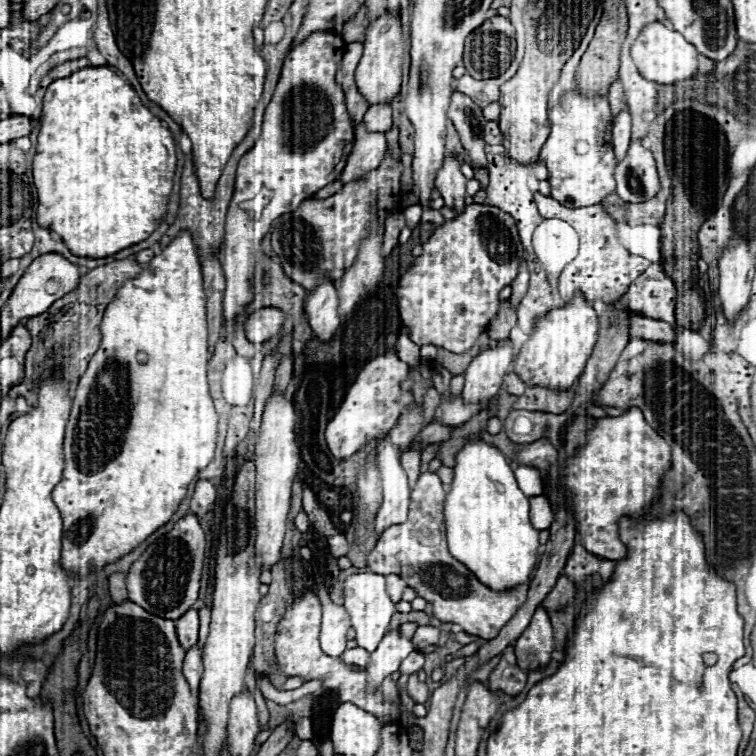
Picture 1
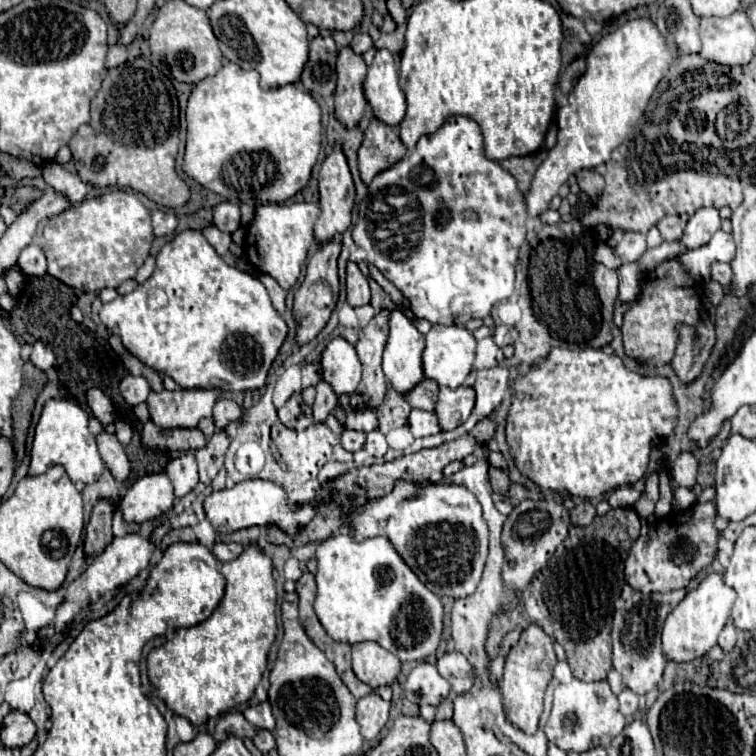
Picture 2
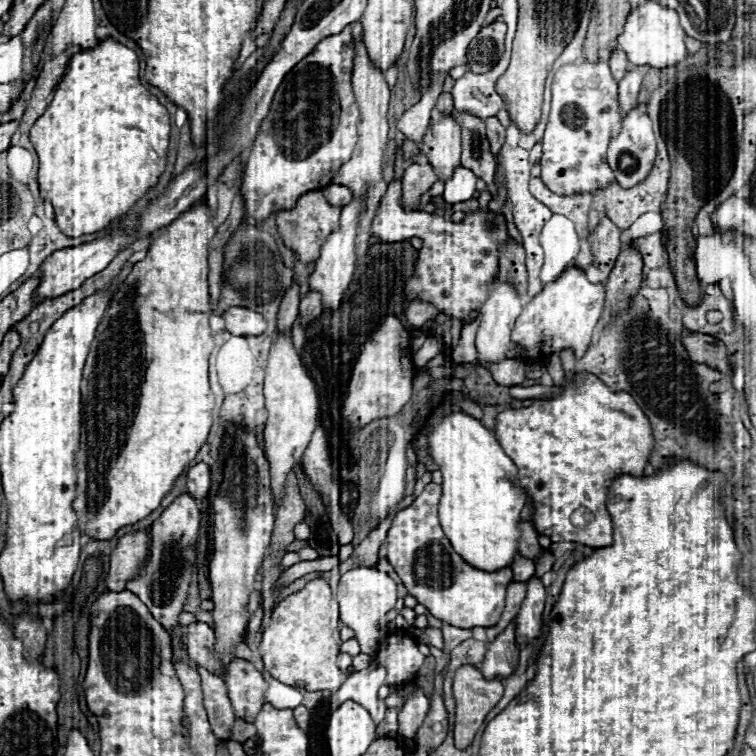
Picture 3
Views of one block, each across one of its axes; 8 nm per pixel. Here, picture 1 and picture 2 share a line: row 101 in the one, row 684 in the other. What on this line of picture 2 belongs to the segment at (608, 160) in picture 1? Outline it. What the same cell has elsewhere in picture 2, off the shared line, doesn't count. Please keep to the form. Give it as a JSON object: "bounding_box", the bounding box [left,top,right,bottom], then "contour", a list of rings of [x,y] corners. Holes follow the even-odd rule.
{"bounding_box":[546,680,626,752],"contour":[[[572,680],[570,684],[560,684],[554,690],[552,714],[546,724],[546,738],[564,752],[586,752],[590,748],[608,748],[612,738],[616,738],[626,726],[626,718],[618,710],[618,698],[612,694],[606,680],[582,682]]]}

